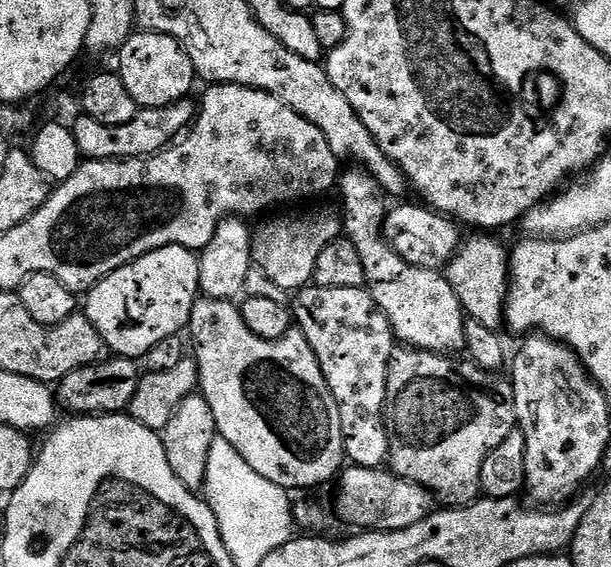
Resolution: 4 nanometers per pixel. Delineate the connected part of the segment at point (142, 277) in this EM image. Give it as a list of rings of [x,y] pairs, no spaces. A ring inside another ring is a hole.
[[[166,246],[117,268],[86,291],[85,313],[93,328],[101,332],[103,345],[112,355],[139,360],[145,352],[149,352],[149,348],[153,348],[153,344],[174,334],[182,335],[190,327],[191,313],[200,297],[199,254],[184,246]]]

